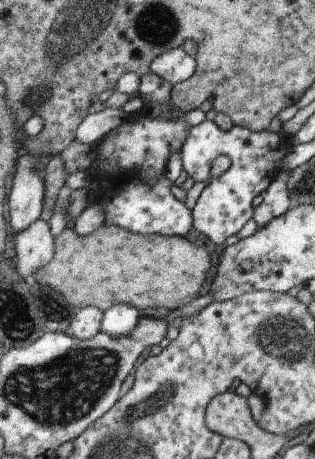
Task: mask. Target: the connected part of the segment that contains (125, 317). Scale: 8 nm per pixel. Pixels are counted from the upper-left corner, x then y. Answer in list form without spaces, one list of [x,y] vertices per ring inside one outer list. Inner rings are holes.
[[[113,305],[102,313],[99,329],[107,337],[127,337],[135,331],[139,315],[131,305]]]

